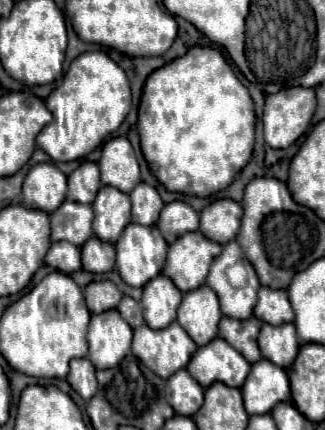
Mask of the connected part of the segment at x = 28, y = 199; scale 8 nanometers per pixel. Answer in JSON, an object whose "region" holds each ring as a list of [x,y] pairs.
{"region":[[[35,164],[23,182],[23,206],[51,214],[63,204],[67,176],[55,164]]]}

